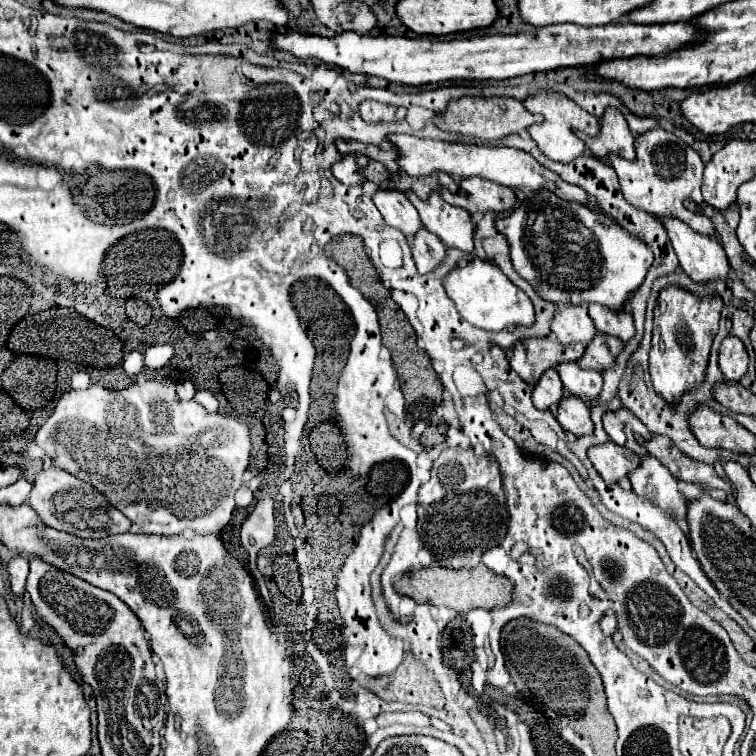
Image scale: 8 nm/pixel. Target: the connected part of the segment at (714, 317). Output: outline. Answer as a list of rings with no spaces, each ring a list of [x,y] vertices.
[[[665,287],[659,293],[655,307],[655,325],[653,325],[653,345],[649,353],[649,373],[655,387],[655,393],[673,407],[683,393],[697,389],[705,381],[709,351],[713,337],[719,331],[723,301],[719,297],[697,299],[681,287]]]

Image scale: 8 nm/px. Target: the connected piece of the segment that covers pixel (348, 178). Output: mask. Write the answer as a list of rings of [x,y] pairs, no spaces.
[[[345,155],[343,161],[335,163],[331,171],[333,171],[335,179],[345,185],[361,185],[365,181],[365,177],[361,173],[361,163],[353,155]]]

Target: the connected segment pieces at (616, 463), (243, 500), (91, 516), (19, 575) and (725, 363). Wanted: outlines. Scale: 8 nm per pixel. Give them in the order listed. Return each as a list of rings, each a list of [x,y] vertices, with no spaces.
[[[609,441],[597,447],[589,449],[589,459],[593,467],[599,471],[599,475],[609,483],[619,483],[621,479],[627,479],[633,469],[639,465],[639,457],[631,453],[625,447],[619,447],[617,443]]]
[[[241,485],[235,491],[235,503],[237,503],[237,507],[249,507],[251,501],[253,501],[253,493],[247,489],[247,485]]]
[[[61,469],[39,471],[27,503],[39,513],[45,525],[77,537],[101,539],[117,533],[127,533],[131,529],[131,521],[123,513],[117,513],[117,509],[97,489]]]
[[[15,555],[15,557],[5,565],[5,571],[7,571],[7,575],[9,575],[13,595],[15,595],[15,597],[23,597],[27,573],[29,573],[29,559],[23,557],[23,555]]]
[[[725,337],[719,349],[719,367],[727,381],[737,383],[745,373],[749,365],[749,355],[741,339],[737,337]]]

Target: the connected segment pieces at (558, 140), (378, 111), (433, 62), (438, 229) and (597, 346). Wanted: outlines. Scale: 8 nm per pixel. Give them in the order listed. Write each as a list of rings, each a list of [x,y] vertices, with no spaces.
[[[539,93],[537,97],[529,97],[523,101],[523,105],[531,111],[531,113],[541,113],[545,117],[543,123],[539,125],[531,125],[527,131],[531,133],[533,141],[539,145],[541,153],[547,155],[553,161],[561,161],[561,163],[571,163],[573,159],[581,157],[585,153],[585,143],[575,135],[575,131],[581,131],[589,137],[597,137],[599,133],[599,119],[589,115],[587,111],[583,111],[581,107],[577,107],[571,99],[567,99],[561,93]]]
[[[363,101],[359,105],[361,119],[369,123],[385,123],[385,121],[401,121],[405,119],[405,109],[403,107],[393,107],[393,105],[383,105],[377,101]]]
[[[617,21],[613,25],[601,27],[581,27],[581,25],[549,25],[549,29],[539,29],[535,33],[517,33],[517,35],[483,35],[471,39],[453,39],[453,41],[429,41],[429,39],[409,39],[409,37],[393,37],[393,35],[357,35],[357,33],[341,33],[335,37],[321,35],[305,35],[305,33],[271,33],[271,47],[289,51],[299,59],[315,57],[325,63],[333,63],[351,73],[363,73],[373,77],[383,77],[391,83],[401,85],[427,85],[449,79],[509,79],[537,71],[551,71],[557,67],[591,67],[601,61],[633,57],[633,55],[659,55],[681,49],[693,43],[699,37],[699,31],[691,23],[677,25],[637,25],[629,21]]]
[[[409,193],[409,201],[417,207],[423,227],[435,233],[447,247],[465,253],[473,251],[475,223],[465,209],[449,205],[439,193],[433,193],[429,201],[421,201],[415,193]]]
[[[597,335],[585,349],[585,355],[581,361],[577,361],[577,365],[581,369],[597,369],[597,371],[605,371],[611,369],[619,357],[619,353],[623,351],[621,341],[617,341],[615,337],[603,337]]]

